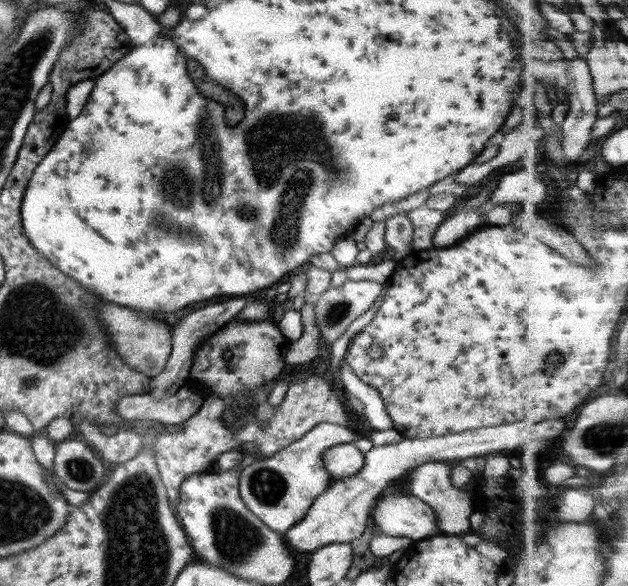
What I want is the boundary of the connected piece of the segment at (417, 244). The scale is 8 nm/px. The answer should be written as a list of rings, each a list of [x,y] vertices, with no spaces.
[[[422,206],[414,208],[414,210],[406,211],[405,214],[413,226],[412,250],[421,251],[432,248],[434,233],[436,233],[436,229],[445,221],[447,213],[434,211]]]

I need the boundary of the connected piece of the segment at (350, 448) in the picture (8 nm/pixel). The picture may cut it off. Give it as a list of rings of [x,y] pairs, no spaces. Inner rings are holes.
[[[354,442],[336,444],[324,450],[322,461],[329,476],[335,479],[350,477],[362,470],[364,455]]]

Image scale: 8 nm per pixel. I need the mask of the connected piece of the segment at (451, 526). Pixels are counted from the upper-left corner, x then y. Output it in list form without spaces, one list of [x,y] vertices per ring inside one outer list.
[[[426,461],[413,469],[412,479],[410,480],[410,492],[426,502],[426,504],[436,513],[436,525],[438,525],[438,532],[446,535],[462,536],[470,531],[470,514],[475,512],[474,500],[472,494],[459,489],[450,482],[450,466],[442,464],[440,461]]]

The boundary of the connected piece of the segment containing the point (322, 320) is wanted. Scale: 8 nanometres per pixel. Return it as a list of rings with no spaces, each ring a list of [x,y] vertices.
[[[344,281],[313,299],[321,340],[328,344],[338,340],[358,316],[372,308],[381,292],[382,285],[378,282]]]

